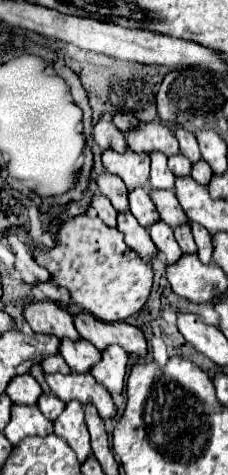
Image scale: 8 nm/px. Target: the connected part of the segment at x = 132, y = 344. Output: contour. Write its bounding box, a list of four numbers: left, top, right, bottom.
[75,314,147,358]

